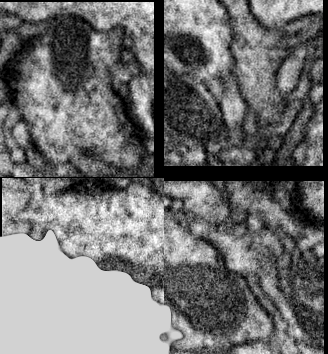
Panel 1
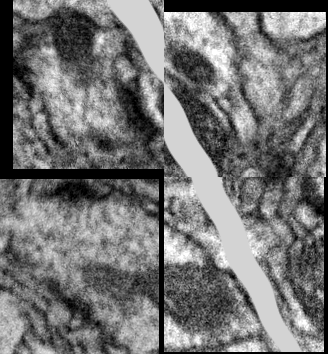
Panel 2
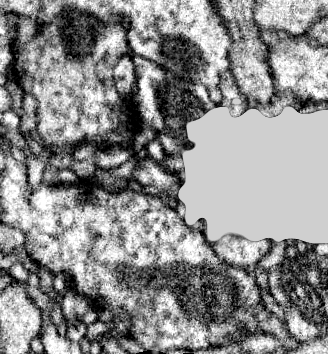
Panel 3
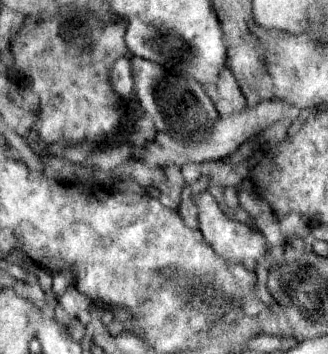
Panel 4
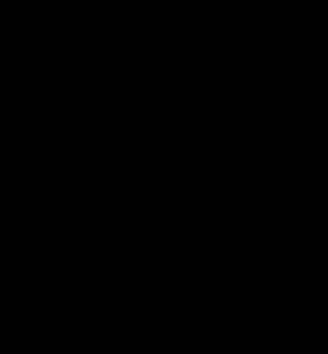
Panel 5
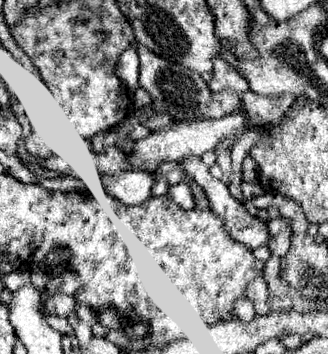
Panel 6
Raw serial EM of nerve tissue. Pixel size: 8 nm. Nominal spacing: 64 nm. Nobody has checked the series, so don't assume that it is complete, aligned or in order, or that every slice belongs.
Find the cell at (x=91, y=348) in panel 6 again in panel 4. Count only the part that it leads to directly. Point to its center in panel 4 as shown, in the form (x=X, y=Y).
(x=133, y=348)

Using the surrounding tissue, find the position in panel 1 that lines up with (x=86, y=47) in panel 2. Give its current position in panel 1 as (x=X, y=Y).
(x=81, y=49)

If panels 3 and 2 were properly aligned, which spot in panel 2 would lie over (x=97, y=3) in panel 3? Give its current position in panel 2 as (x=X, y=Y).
(x=89, y=3)

